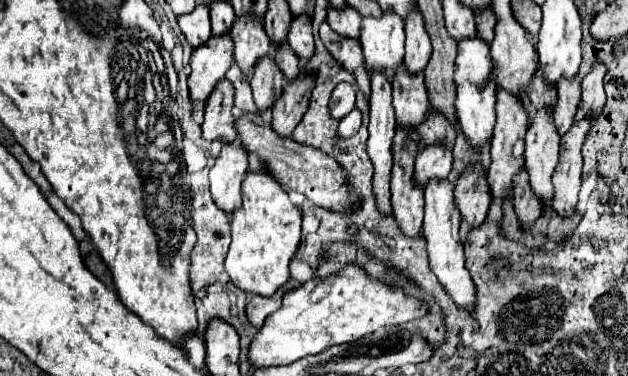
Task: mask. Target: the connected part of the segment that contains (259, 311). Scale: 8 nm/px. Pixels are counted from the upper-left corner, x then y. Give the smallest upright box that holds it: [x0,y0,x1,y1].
[246,278,298,326]

